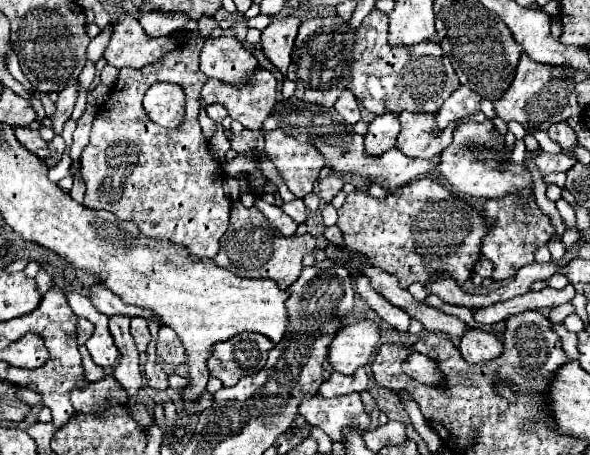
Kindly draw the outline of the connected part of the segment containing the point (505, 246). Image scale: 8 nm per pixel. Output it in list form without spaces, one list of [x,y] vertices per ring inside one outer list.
[[[531,191],[527,193],[527,201],[529,201],[527,213],[523,213],[525,211],[523,209],[525,201],[519,199],[517,195],[505,195],[503,199],[497,199],[497,201],[489,199],[485,203],[483,211],[485,211],[485,215],[495,215],[495,225],[487,233],[487,237],[485,237],[483,245],[481,245],[481,251],[493,263],[493,267],[495,267],[493,275],[491,275],[491,279],[495,279],[495,281],[515,277],[515,273],[521,267],[533,263],[535,261],[535,251],[541,245],[545,245],[553,237],[553,233],[555,233],[549,215],[545,215],[539,209],[539,205],[537,205],[537,201],[535,201],[535,197],[533,197]]]

